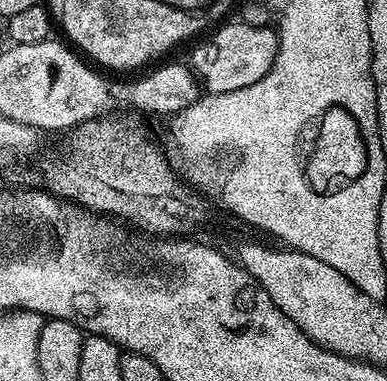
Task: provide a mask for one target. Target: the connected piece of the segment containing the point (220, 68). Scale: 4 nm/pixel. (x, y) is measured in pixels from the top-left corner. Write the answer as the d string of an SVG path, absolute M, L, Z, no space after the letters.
M235 20L222 26L211 38L206 38L188 59L188 66L207 94L235 92L236 88L245 88L264 77L264 72L272 68L278 51L277 33L269 25L250 26L247 22Z

